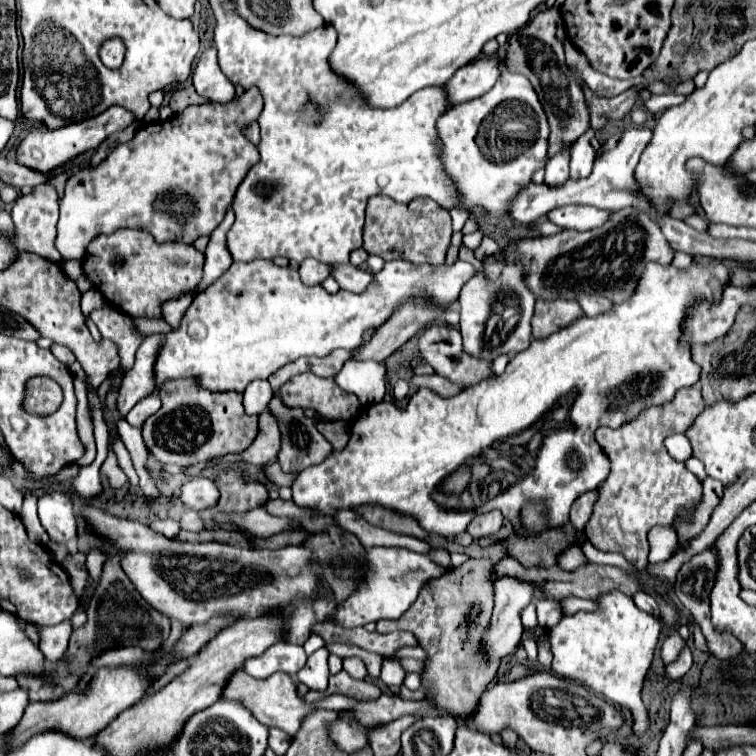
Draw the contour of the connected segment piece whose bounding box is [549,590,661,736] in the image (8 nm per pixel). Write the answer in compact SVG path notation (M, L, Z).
M607 592L595 598L597 610L595 612L579 612L573 616L563 616L557 626L549 630L549 644L553 654L553 672L563 678L571 678L596 694L604 697L614 705L623 704L633 714L633 730L637 736L641 736L647 730L647 710L643 706L641 689L647 676L647 670L651 668L655 648L661 636L661 620L639 610L633 602L633 598L625 596L623 592Z

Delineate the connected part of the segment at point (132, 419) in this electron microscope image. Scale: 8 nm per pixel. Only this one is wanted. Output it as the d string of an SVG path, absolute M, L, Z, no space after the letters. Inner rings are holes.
M149 394L149 396L145 396L145 400L139 400L139 402L129 410L129 414L127 414L125 418L127 418L127 422L129 422L131 426L141 428L143 422L145 422L151 414L155 414L159 408L161 408L159 396L157 396L157 394Z

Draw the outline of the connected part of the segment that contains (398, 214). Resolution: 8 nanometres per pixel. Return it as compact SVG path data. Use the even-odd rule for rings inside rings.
M373 196L367 204L367 220L363 232L363 248L389 260L405 260L409 264L439 266L445 260L451 242L451 216L433 200L419 198L411 204L397 204L385 196Z

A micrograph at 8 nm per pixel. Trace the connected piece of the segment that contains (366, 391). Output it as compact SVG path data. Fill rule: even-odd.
M349 360L333 380L341 390L355 394L363 406L377 404L385 396L385 366L375 360Z

